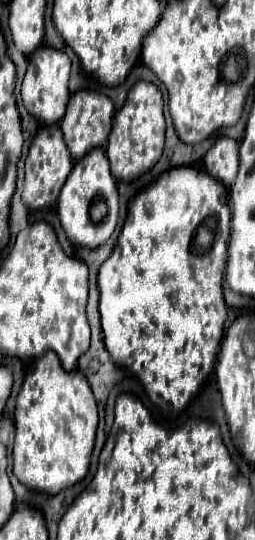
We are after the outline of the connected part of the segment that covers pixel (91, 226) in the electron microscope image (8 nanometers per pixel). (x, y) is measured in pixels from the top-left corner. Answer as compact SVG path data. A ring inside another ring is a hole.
M102 147L88 151L86 157L74 163L58 197L58 217L68 241L78 247L100 247L114 233L118 223L118 189Z

